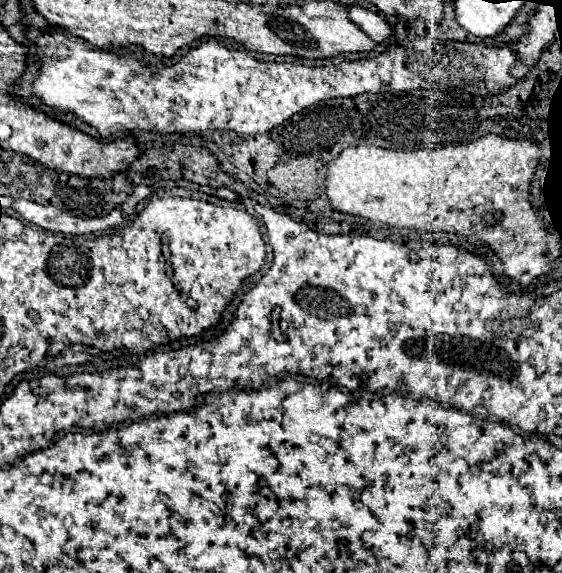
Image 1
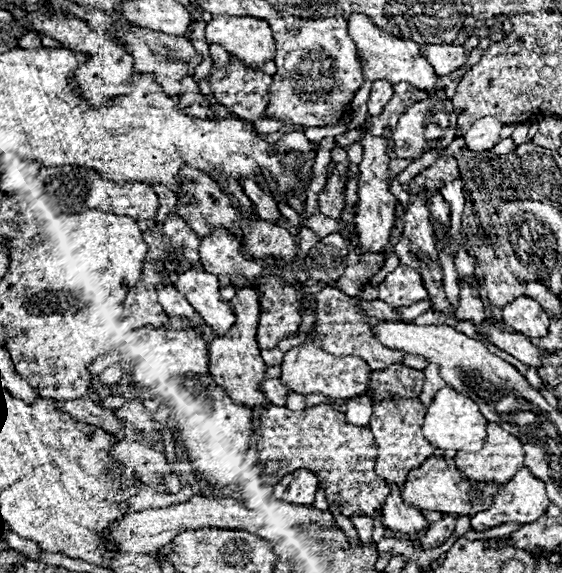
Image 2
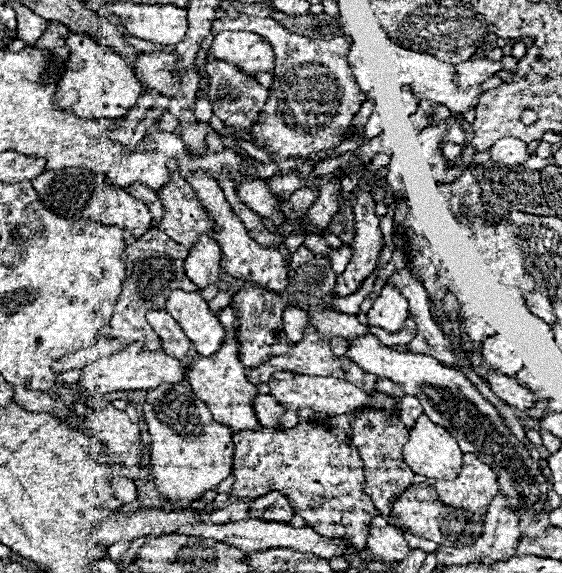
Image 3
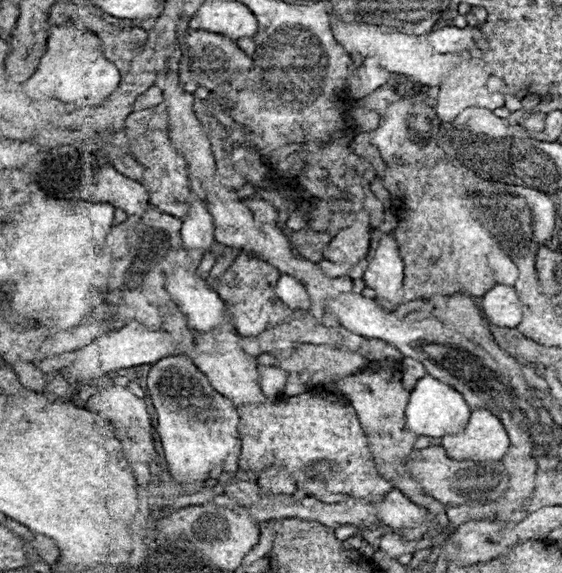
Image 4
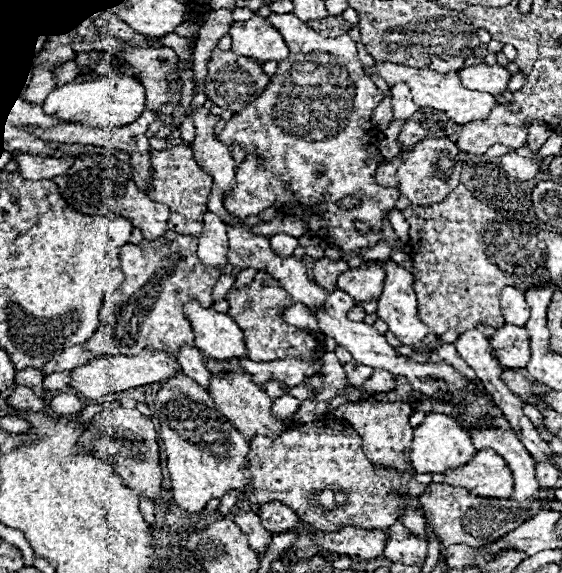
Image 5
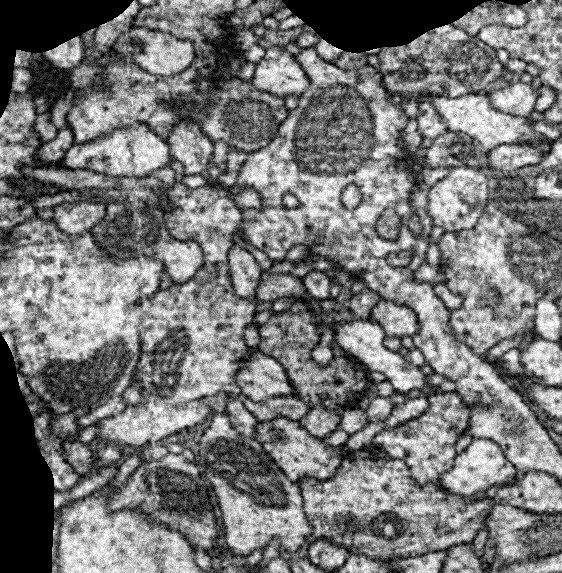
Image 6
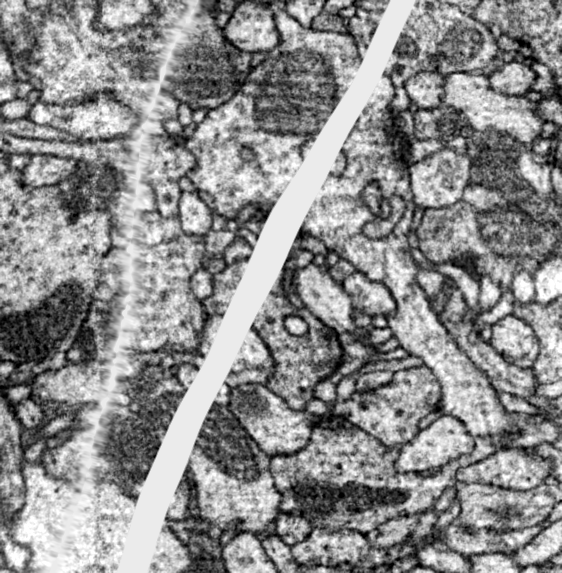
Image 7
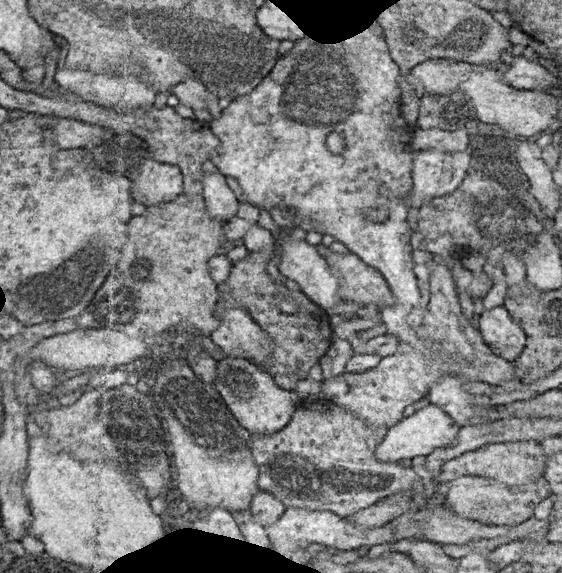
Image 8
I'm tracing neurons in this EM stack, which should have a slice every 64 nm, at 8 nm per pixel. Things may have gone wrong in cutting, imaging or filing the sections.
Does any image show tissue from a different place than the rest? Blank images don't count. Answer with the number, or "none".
1

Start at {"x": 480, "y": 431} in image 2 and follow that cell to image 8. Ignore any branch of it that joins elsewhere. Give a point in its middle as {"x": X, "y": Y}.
{"x": 427, "y": 429}

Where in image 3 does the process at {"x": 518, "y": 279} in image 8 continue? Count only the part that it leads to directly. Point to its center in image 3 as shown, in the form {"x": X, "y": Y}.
{"x": 541, "y": 306}

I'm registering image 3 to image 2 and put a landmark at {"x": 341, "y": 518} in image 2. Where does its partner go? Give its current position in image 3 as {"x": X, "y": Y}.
{"x": 321, "y": 535}

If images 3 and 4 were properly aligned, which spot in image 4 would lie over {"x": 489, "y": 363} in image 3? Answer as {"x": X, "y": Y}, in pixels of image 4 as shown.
{"x": 492, "y": 316}

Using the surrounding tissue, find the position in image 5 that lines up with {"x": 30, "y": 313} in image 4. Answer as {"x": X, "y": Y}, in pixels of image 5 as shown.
{"x": 42, "y": 325}

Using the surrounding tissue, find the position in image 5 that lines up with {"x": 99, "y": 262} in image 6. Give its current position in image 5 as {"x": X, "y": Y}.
{"x": 68, "y": 215}

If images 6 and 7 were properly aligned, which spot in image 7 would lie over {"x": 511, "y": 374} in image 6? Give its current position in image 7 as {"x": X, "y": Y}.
{"x": 485, "y": 353}

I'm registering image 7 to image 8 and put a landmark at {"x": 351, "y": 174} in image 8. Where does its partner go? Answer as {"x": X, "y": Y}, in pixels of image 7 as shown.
{"x": 352, "y": 191}

